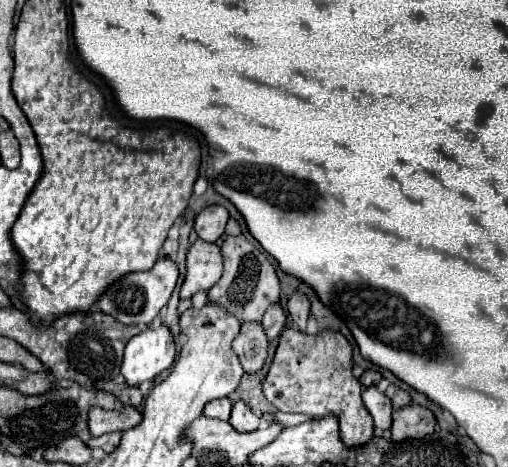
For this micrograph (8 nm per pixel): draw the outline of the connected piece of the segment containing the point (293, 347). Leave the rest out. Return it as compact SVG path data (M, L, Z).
M294 328L282 332L274 362L264 380L264 396L280 412L300 412L314 420L334 414L340 422L340 436L346 448L358 448L374 436L372 420L360 394L362 384L352 376L352 346L342 334L324 332L308 336Z

